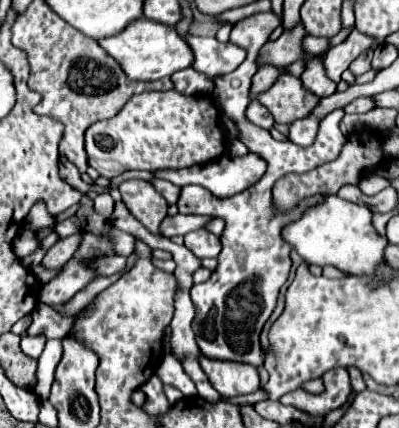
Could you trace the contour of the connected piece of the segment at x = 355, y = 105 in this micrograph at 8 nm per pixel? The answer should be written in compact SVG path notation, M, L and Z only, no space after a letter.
M357 98L351 104L345 106L345 114L359 114L359 112L367 112L373 108L373 100L371 98Z

